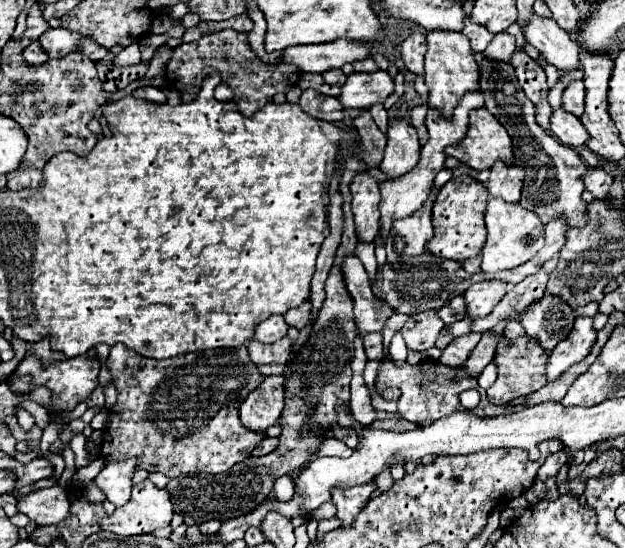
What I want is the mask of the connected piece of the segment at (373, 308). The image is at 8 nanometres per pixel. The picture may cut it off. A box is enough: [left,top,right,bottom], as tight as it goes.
[341,255,391,335]

